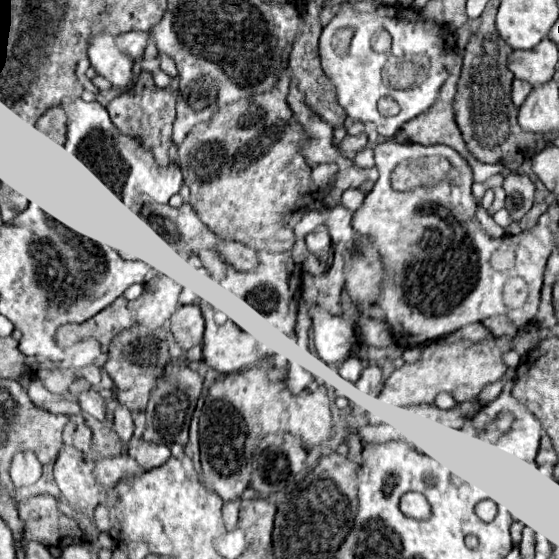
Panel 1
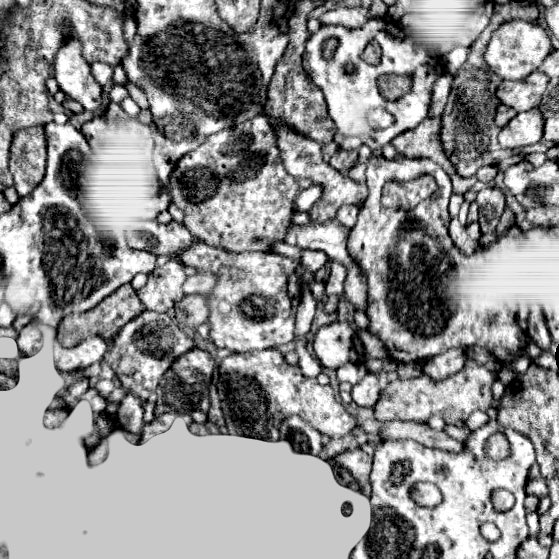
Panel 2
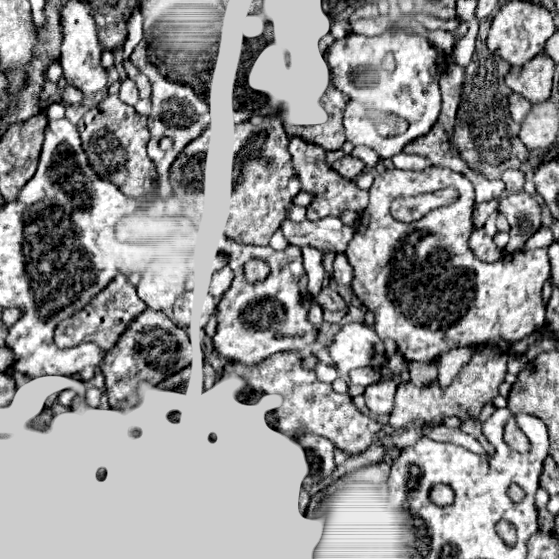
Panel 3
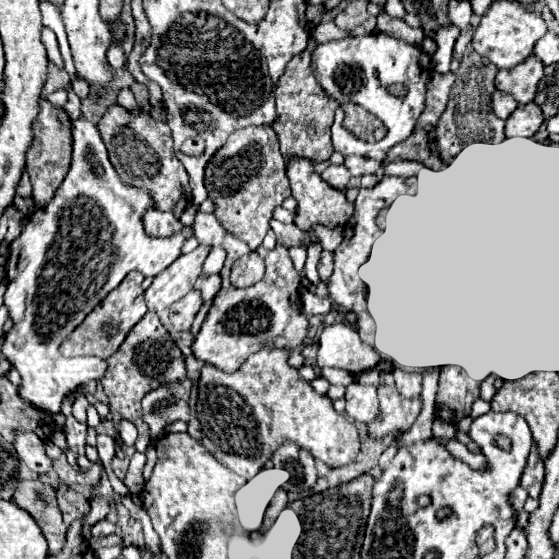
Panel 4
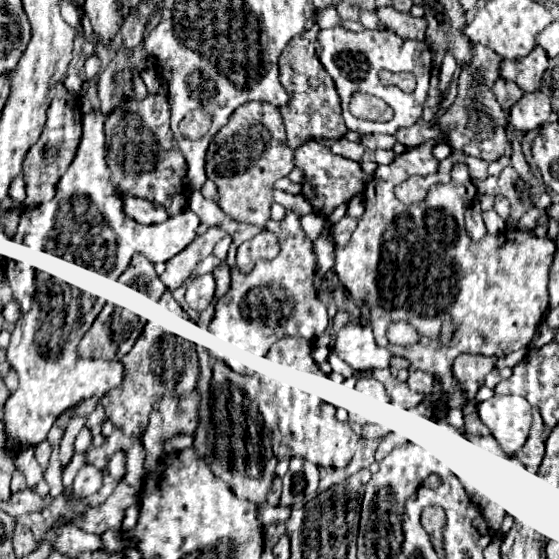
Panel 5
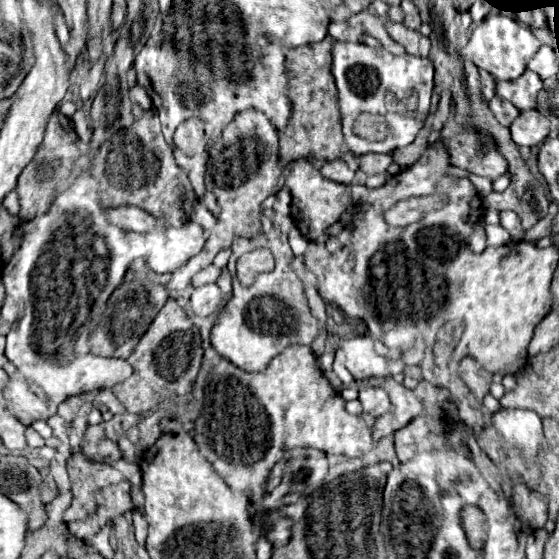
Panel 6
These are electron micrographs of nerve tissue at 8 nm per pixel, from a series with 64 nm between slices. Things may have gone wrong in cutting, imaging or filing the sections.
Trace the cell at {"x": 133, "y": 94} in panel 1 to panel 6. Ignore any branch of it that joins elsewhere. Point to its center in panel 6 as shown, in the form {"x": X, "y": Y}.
{"x": 137, "y": 165}

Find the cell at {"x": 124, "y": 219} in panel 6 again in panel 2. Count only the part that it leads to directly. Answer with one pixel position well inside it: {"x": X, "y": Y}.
{"x": 144, "y": 235}

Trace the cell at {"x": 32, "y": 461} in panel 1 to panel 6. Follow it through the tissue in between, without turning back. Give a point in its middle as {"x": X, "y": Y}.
{"x": 10, "y": 429}

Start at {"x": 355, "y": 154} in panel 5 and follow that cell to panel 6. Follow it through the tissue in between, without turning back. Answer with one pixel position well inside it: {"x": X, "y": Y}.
{"x": 338, "y": 171}

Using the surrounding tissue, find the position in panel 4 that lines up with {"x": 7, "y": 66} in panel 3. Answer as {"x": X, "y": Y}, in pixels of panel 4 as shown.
{"x": 13, "y": 61}

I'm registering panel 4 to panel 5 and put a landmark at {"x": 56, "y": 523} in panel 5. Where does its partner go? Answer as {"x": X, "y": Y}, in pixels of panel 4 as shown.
{"x": 95, "y": 485}

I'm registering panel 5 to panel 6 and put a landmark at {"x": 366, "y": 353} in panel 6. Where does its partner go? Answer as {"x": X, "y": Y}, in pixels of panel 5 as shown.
{"x": 365, "y": 345}

